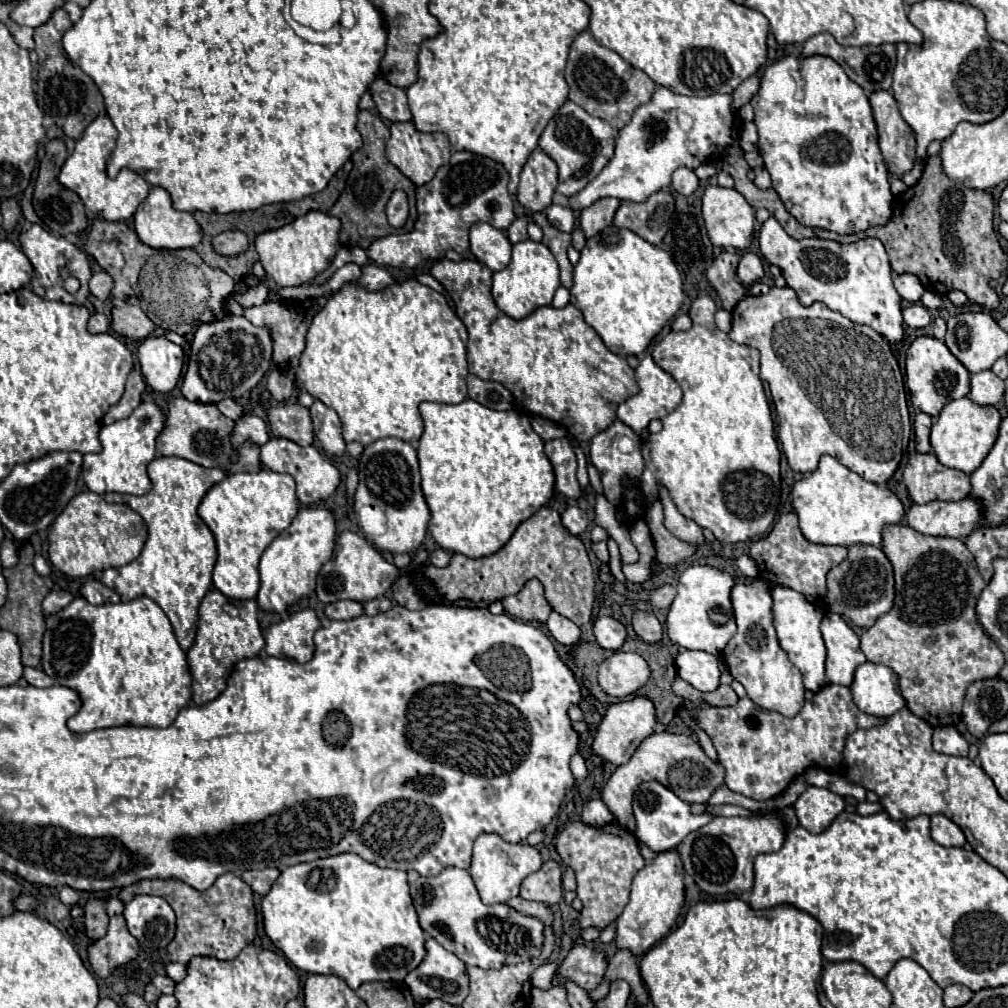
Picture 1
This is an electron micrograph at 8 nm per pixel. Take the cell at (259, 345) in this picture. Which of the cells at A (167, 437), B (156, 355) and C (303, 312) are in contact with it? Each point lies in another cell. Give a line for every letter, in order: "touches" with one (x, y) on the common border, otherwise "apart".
A: touches (197, 401)
B: touches (183, 371)
C: touches (269, 334)

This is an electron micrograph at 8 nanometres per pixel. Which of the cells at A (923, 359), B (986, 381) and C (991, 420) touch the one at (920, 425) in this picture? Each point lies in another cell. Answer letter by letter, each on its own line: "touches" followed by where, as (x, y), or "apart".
A: touches (926, 413)
B: apart
C: touches (929, 435)

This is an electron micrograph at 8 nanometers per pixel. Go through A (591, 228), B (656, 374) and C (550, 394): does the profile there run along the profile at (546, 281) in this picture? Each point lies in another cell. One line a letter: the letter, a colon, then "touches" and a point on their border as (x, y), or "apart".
A: apart
B: apart
C: touches (504, 311)

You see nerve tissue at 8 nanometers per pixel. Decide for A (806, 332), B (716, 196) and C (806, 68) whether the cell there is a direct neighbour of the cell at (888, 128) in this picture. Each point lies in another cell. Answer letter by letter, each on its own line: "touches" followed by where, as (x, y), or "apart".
A: apart
B: apart
C: touches (877, 135)

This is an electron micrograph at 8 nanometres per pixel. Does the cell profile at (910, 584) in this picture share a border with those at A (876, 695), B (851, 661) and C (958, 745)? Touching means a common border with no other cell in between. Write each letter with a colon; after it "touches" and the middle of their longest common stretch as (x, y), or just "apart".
A: touches (895, 674)
B: touches (860, 647)
C: touches (943, 725)

